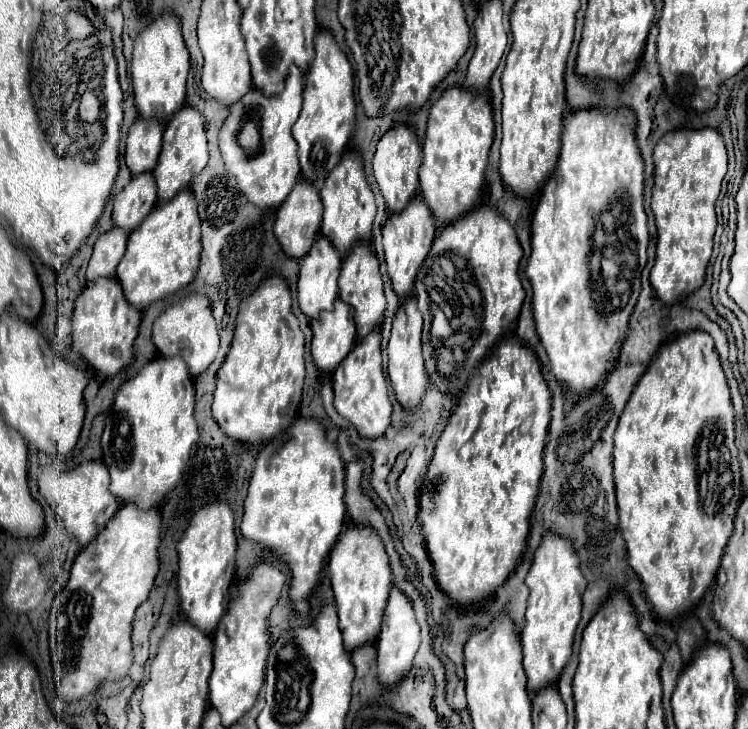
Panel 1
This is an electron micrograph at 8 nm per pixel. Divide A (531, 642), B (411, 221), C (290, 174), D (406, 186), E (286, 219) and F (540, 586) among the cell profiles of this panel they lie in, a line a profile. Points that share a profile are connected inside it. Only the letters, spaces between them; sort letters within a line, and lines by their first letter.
A F
B
C
D
E

